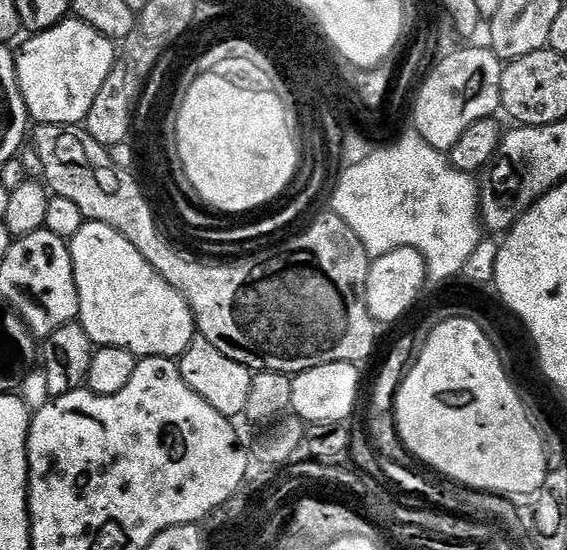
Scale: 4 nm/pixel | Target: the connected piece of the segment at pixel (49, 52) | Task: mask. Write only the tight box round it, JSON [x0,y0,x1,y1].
[16,19,116,125]

